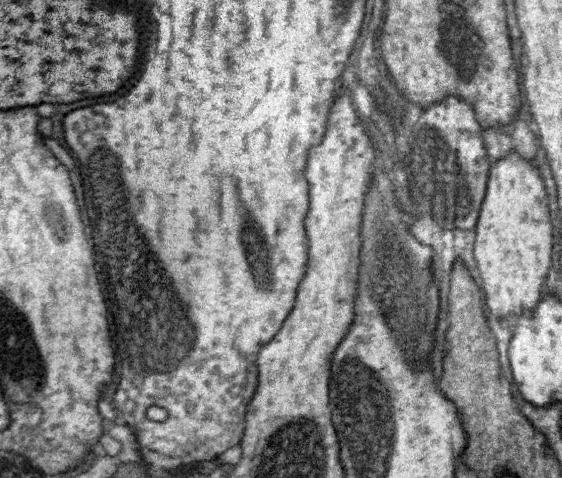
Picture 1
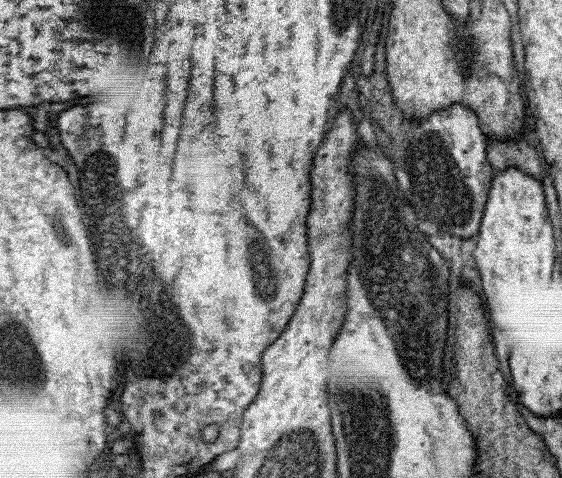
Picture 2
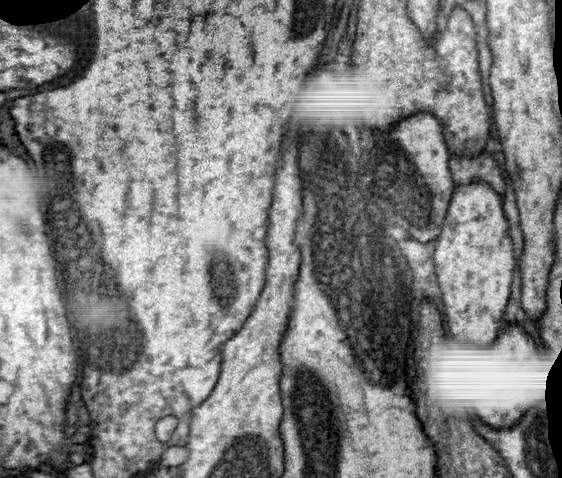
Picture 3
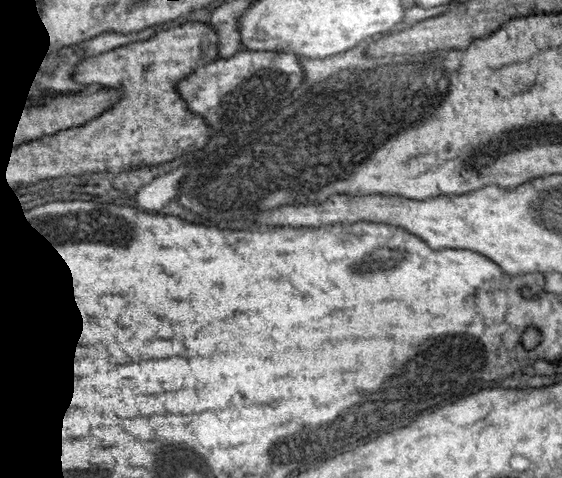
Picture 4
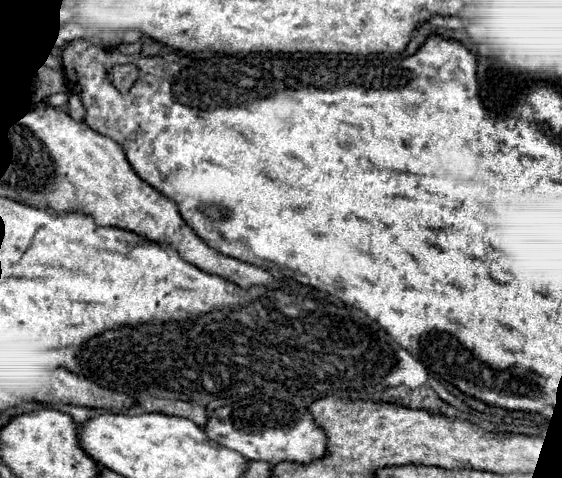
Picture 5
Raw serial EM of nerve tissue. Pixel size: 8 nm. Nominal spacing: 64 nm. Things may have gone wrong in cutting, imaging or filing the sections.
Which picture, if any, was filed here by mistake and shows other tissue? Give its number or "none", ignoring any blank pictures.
none

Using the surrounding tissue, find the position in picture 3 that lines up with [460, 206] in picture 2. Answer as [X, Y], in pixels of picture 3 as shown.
[418, 205]

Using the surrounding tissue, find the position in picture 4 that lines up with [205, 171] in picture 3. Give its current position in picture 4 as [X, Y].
[266, 301]

